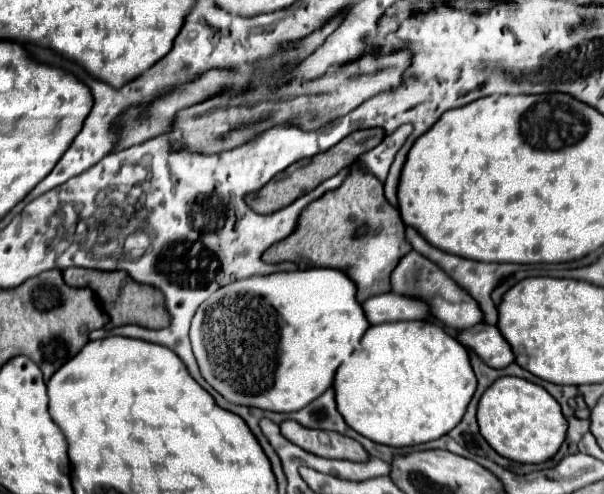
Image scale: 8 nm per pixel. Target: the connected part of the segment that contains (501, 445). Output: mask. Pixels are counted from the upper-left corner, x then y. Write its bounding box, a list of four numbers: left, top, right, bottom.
[478,376,566,464]

